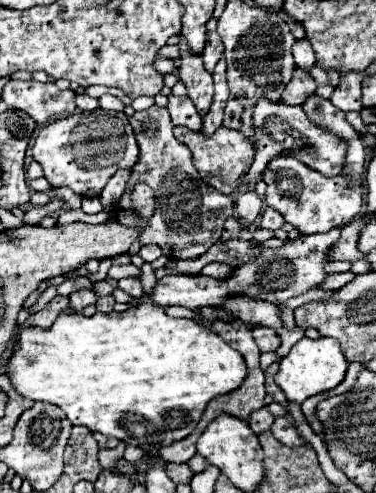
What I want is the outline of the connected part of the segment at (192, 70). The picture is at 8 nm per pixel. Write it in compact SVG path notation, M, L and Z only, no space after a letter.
M180 36L178 46L182 48L182 58L180 58L180 66L178 66L178 80L184 82L184 86L188 90L188 98L198 108L200 116L206 116L208 110L210 110L212 94L214 94L212 74L206 72L200 56L188 54L188 46L186 46L182 36Z

